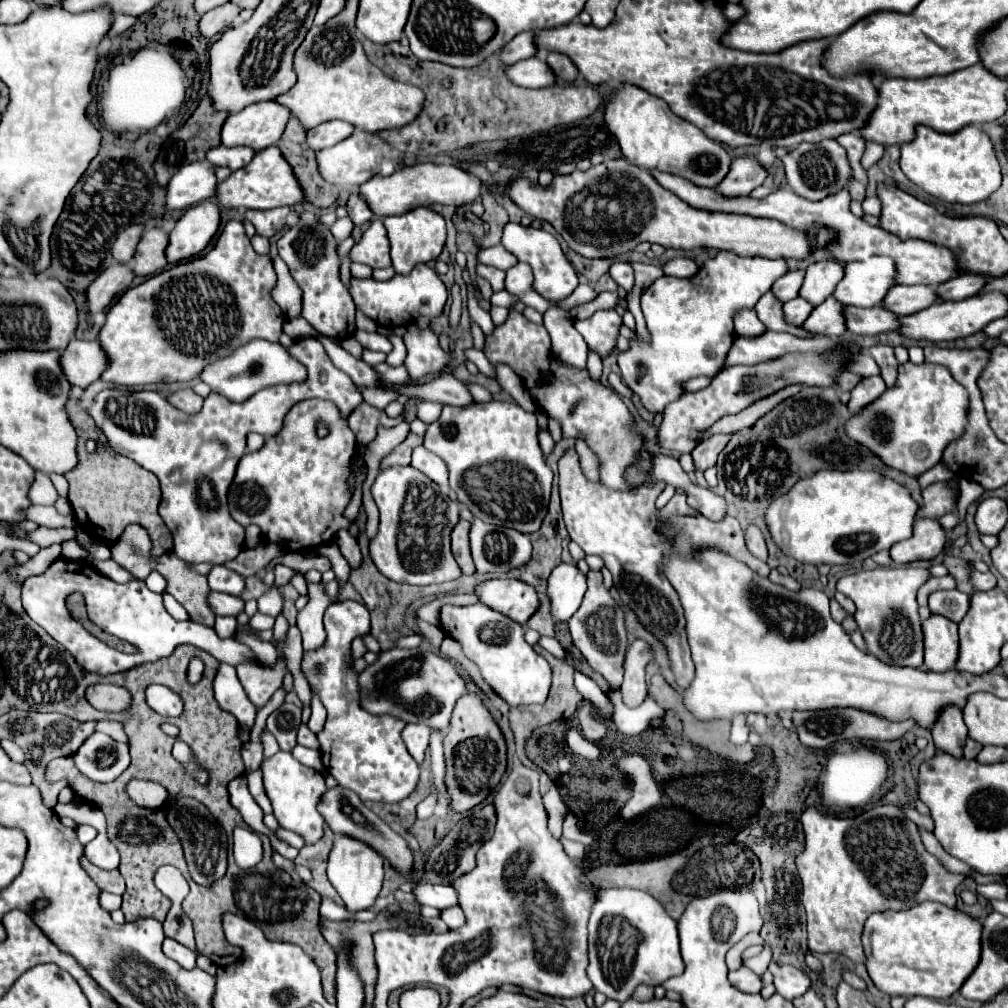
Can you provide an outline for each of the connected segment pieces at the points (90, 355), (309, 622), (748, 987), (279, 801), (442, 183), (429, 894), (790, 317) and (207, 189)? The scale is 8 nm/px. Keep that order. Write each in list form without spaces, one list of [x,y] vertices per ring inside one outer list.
[[[72,340],[68,348],[60,354],[60,368],[72,386],[86,388],[104,372],[106,356],[96,340]]]
[[[324,582],[308,586],[309,602],[297,615],[296,624],[301,632],[306,652],[322,648],[326,640],[326,632],[322,626],[322,614],[330,602],[324,598],[322,586]]]
[[[742,966],[740,970],[728,972],[728,980],[732,982],[732,986],[736,986],[738,990],[748,992],[748,994],[758,994],[760,988],[762,988],[760,976],[756,976],[754,972],[750,972],[750,970],[744,968],[744,966]]]
[[[276,752],[274,756],[266,758],[262,762],[262,774],[264,774],[264,788],[266,788],[266,796],[272,802],[274,808],[274,816],[278,820],[278,824],[290,832],[296,832],[304,838],[306,844],[314,844],[322,838],[322,826],[324,820],[316,810],[316,804],[322,796],[322,792],[326,790],[324,784],[324,776],[320,772],[316,772],[314,768],[302,766],[300,762],[292,760],[292,756],[288,752]]]
[[[414,164],[414,166],[402,166],[390,176],[372,176],[372,180],[358,186],[356,192],[358,196],[364,198],[364,202],[378,218],[386,218],[386,216],[400,216],[404,212],[410,212],[412,208],[430,206],[436,202],[466,206],[472,204],[482,194],[482,186],[478,178],[456,166]]]
[[[420,884],[414,888],[416,900],[422,906],[434,906],[434,908],[452,908],[458,906],[458,896],[452,886],[432,886],[432,884]]]
[[[800,296],[790,300],[790,302],[786,302],[782,308],[784,308],[784,320],[788,320],[788,324],[792,324],[792,326],[802,326],[804,320],[812,312],[812,306]]]
[[[192,162],[180,168],[166,186],[166,210],[186,210],[214,196],[216,176],[208,162]]]

